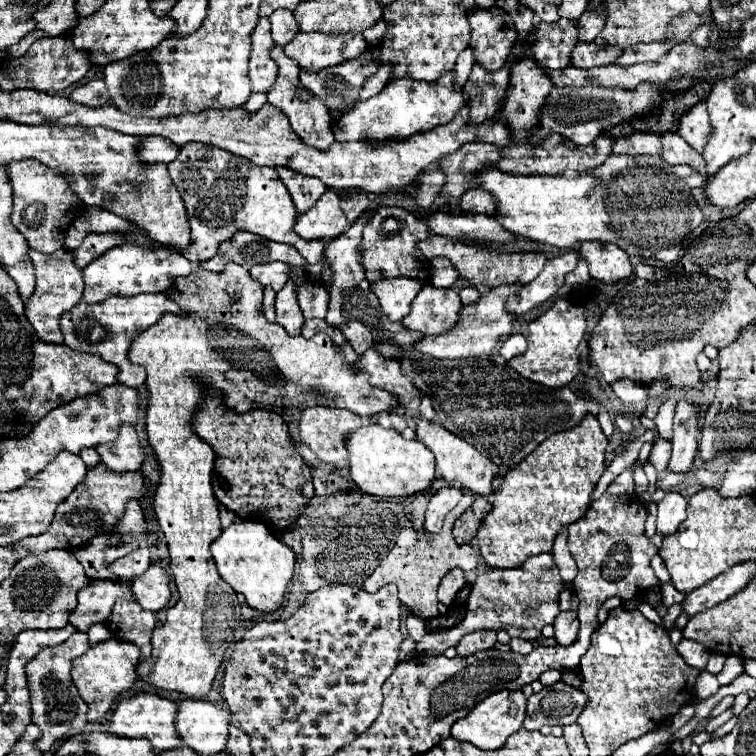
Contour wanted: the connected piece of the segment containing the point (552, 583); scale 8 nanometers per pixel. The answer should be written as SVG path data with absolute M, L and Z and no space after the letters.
M541 553L525 561L521 569L487 569L473 583L473 591L469 595L465 619L441 633L427 633L417 643L417 653L427 655L443 655L445 649L457 647L457 643L473 631L507 631L509 637L537 641L541 637L541 629L551 625L559 611L559 593L563 589L563 581L559 569L555 567L551 553Z

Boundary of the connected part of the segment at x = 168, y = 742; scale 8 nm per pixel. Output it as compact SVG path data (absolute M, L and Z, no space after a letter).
M135 695L131 699L123 699L115 711L113 711L113 721L109 725L109 733L115 733L119 737L145 737L151 741L157 753L177 749L181 747L181 737L179 731L175 729L175 713L177 713L177 703L161 697L161 695Z

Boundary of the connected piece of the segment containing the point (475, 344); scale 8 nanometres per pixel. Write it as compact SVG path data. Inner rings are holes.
M521 283L517 285L503 285L497 287L485 295L481 295L481 299L473 305L465 305L461 311L461 317L457 321L457 325L453 327L453 331L437 335L437 337L425 337L423 341L415 343L415 349L419 349L421 353L427 353L431 357L437 359L467 359L467 357L479 357L481 353L493 353L499 339L511 335L513 323L515 323L515 315L507 311L505 301L509 295L517 293L521 289Z

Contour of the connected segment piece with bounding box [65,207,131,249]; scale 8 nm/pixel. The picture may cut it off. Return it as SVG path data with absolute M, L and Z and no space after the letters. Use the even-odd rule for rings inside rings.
M89 207L87 213L79 215L71 223L67 237L65 237L65 247L77 249L83 243L83 237L87 233L131 233L131 223L109 211Z

